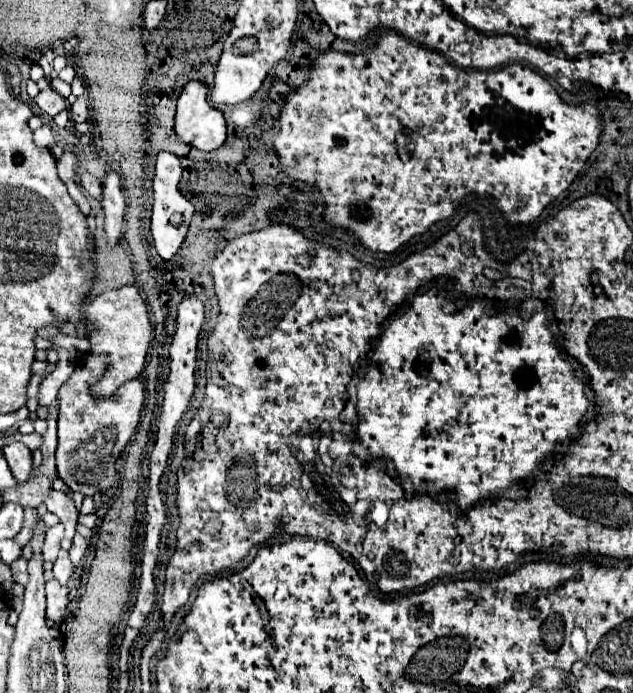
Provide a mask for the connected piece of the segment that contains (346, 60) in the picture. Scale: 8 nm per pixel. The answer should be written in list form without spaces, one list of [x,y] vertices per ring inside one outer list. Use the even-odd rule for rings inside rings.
[[[395,32],[381,34],[377,46],[369,52],[357,52],[357,54],[341,54],[341,52],[327,52],[315,60],[315,68],[309,76],[309,80],[295,92],[285,98],[281,116],[279,116],[281,132],[275,138],[275,150],[281,156],[281,164],[285,174],[289,174],[295,180],[313,182],[325,198],[325,220],[333,226],[343,226],[351,230],[367,248],[379,250],[379,252],[395,252],[401,244],[411,240],[415,234],[423,234],[431,224],[450,217],[455,208],[464,202],[464,198],[470,194],[489,194],[496,206],[503,212],[504,219],[512,226],[529,224],[533,222],[543,208],[553,202],[567,186],[575,180],[579,170],[583,168],[589,154],[595,150],[601,134],[599,114],[595,106],[583,104],[583,106],[569,106],[565,104],[555,88],[537,72],[533,72],[527,64],[512,62],[509,66],[503,66],[499,70],[457,70],[451,64],[445,64],[443,56],[433,50],[423,50],[421,46],[407,42],[403,36]],[[401,128],[409,130],[409,152],[411,160],[403,162],[399,158],[399,146],[397,146],[397,134]]]

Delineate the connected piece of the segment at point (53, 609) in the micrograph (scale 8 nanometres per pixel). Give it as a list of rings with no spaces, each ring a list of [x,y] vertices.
[[[49,580],[45,584],[45,592],[47,592],[47,618],[53,622],[61,622],[67,606],[69,606],[67,588],[55,580]]]

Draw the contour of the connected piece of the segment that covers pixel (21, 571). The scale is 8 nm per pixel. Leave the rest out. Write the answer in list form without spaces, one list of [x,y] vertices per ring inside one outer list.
[[[17,558],[11,564],[11,570],[13,570],[13,580],[25,586],[27,584],[27,578],[29,578],[29,574],[27,574],[27,560],[25,558]]]

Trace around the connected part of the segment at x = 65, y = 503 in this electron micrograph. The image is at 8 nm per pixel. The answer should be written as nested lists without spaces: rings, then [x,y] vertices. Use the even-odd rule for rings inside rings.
[[[53,490],[47,498],[45,498],[45,506],[49,512],[57,514],[61,524],[65,526],[65,536],[61,540],[61,548],[69,550],[73,536],[75,536],[75,526],[77,526],[77,508],[75,508],[75,500],[73,500],[73,492],[71,490]]]

